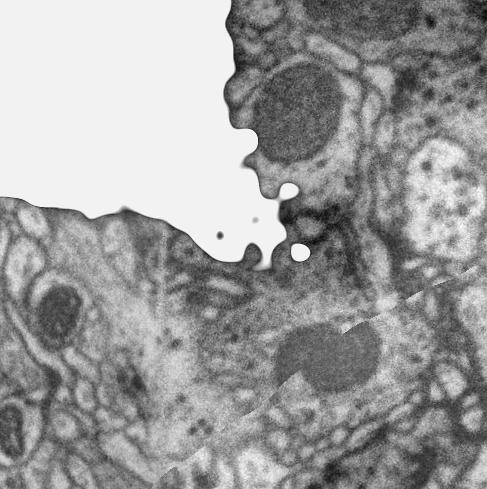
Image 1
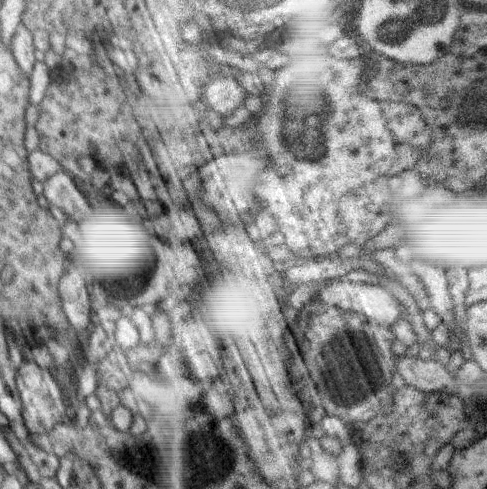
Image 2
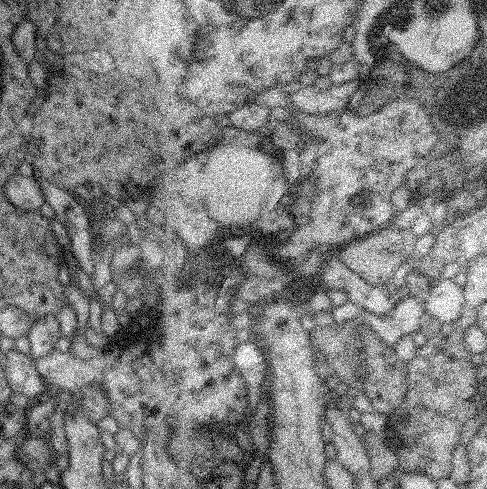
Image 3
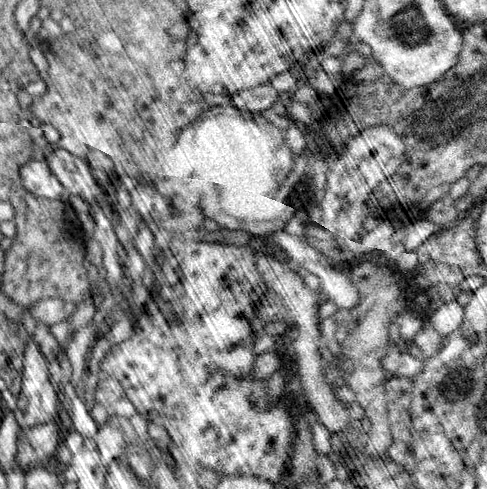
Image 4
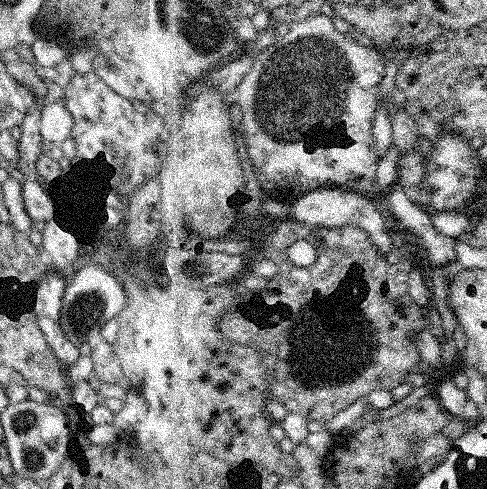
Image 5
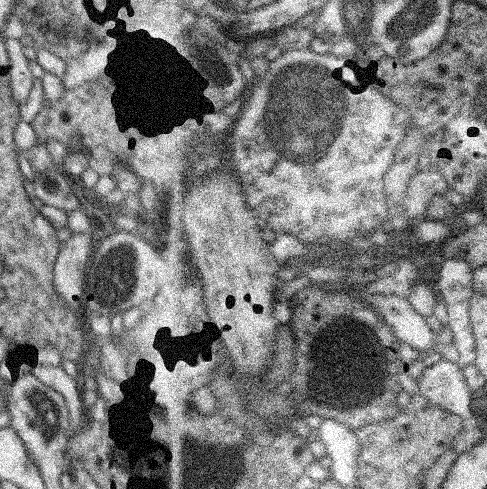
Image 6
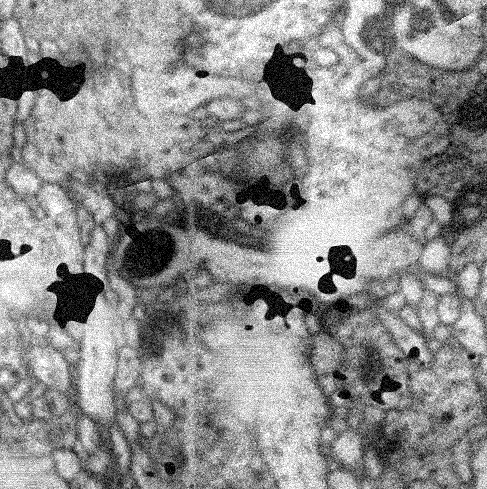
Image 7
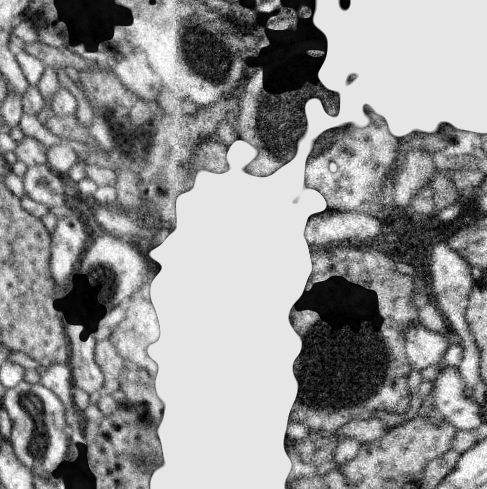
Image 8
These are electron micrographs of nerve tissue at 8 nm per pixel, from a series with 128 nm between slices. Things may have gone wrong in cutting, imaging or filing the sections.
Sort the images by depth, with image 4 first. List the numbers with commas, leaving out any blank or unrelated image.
4, 3, 7, 2, 6, 8, 5, 1

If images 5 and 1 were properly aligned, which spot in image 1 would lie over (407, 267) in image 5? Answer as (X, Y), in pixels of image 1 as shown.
(396, 292)

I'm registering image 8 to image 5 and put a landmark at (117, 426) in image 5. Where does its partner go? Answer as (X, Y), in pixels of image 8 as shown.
(116, 409)

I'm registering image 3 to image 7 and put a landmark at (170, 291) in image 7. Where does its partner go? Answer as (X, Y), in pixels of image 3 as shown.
(146, 315)

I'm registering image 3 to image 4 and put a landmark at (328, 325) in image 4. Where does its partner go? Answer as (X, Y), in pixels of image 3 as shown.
(323, 306)

